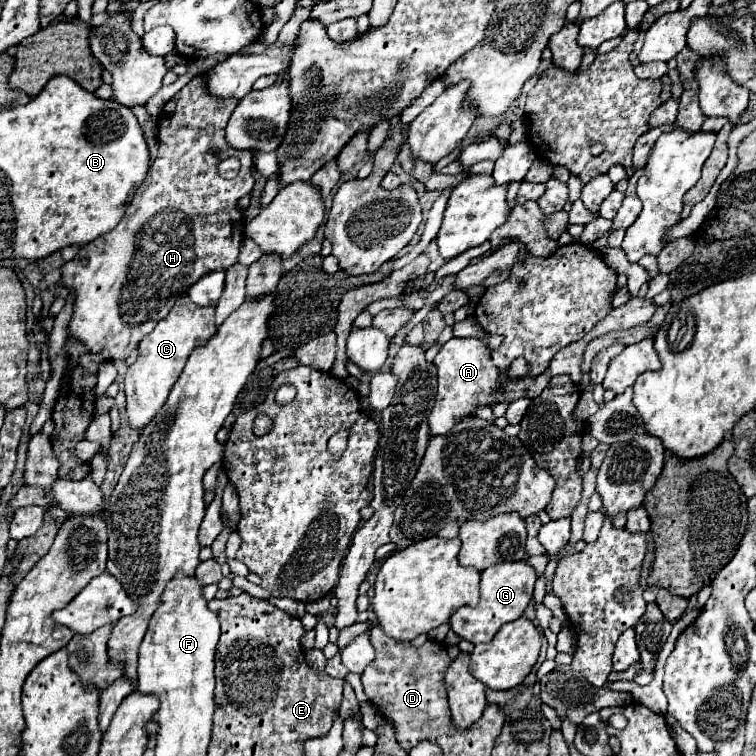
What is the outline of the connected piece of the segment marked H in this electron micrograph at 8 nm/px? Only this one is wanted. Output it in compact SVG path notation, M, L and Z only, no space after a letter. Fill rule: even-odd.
M189 81L159 113L159 155L137 187L119 225L111 233L81 247L75 259L63 263L61 283L69 291L75 291L75 305L67 331L83 343L91 355L127 359L137 349L139 341L167 317L175 301L185 295L193 283L207 273L225 271L229 265L237 263L243 241L243 217L237 211L237 201L253 189L255 179L251 175L253 153L231 149L225 143L225 125L233 109L235 99L215 101L215 97L207 97L195 81ZM231 155L241 161L239 175L235 179L221 179L217 175L217 163Z

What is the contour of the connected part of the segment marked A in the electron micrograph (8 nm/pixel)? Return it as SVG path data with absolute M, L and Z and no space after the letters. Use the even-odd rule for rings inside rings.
M453 337L449 339L441 351L435 357L437 365L437 397L435 397L435 407L429 415L429 427L431 435L443 435L447 433L461 417L471 415L473 407L477 405L493 405L497 399L493 391L499 387L499 369L493 365L489 359L491 353L489 349L479 341L479 339L459 339Z

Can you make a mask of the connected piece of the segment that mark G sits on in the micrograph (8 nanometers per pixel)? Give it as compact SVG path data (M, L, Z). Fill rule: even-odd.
M503 561L481 571L481 603L477 607L461 607L451 619L451 629L461 637L477 643L487 643L495 637L503 623L515 621L523 615L525 607L533 599L533 585L537 581L533 565L527 561Z

